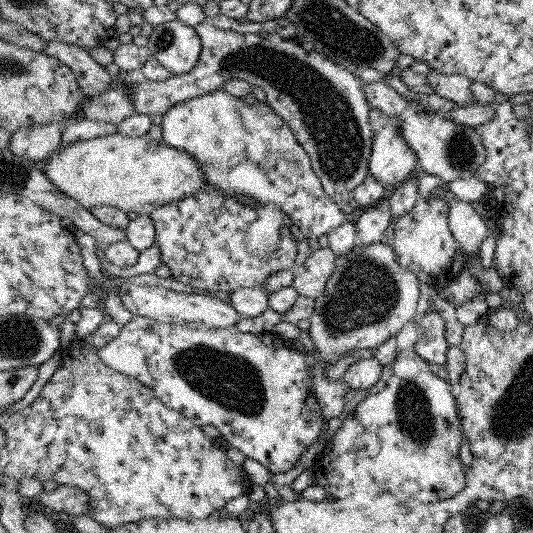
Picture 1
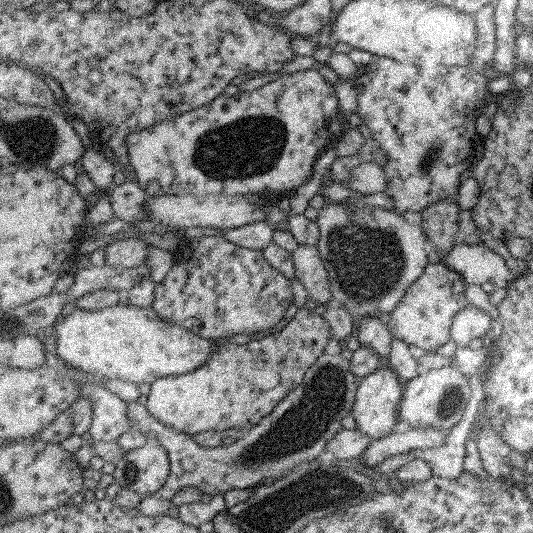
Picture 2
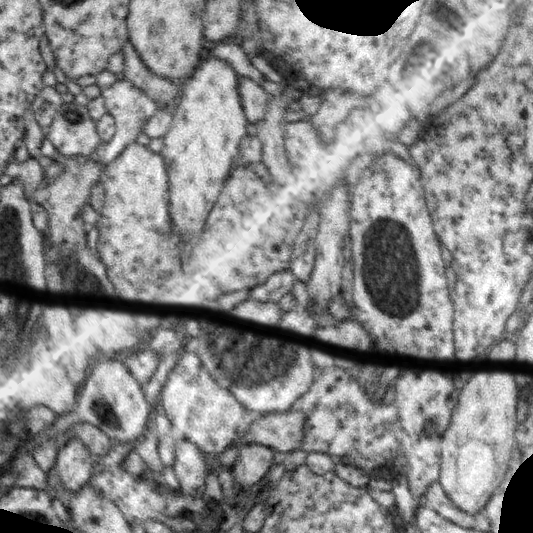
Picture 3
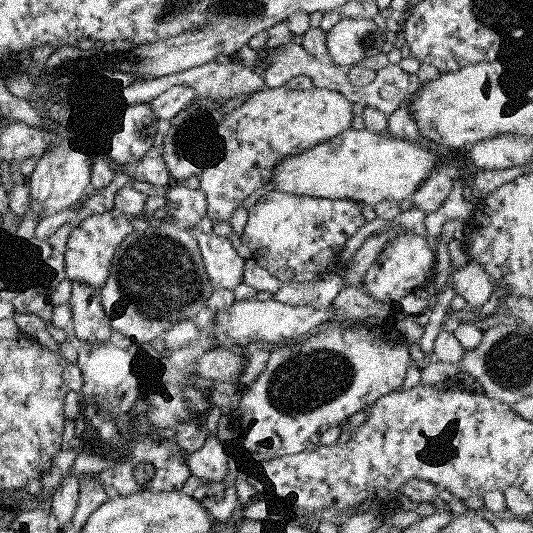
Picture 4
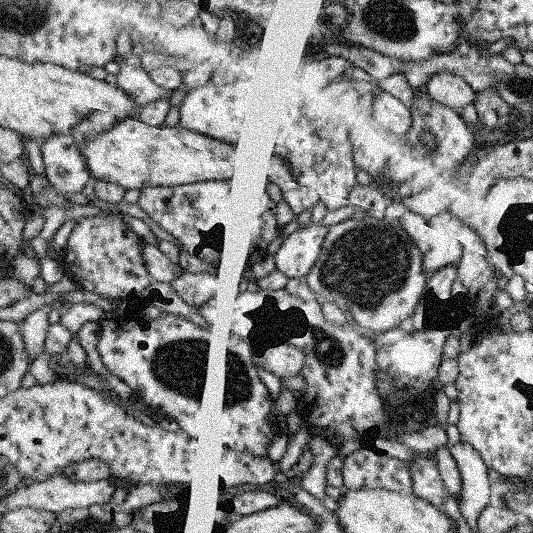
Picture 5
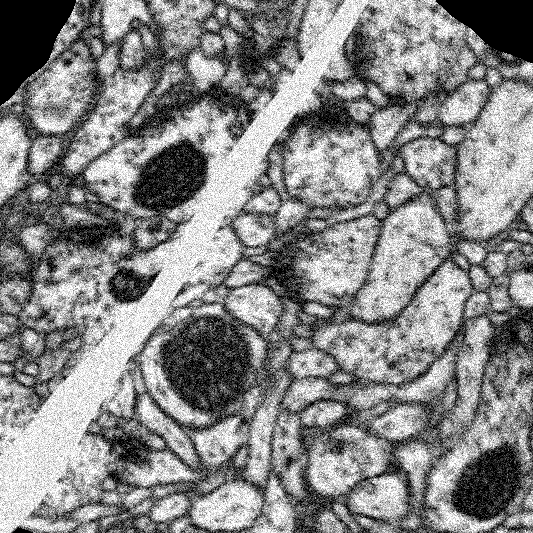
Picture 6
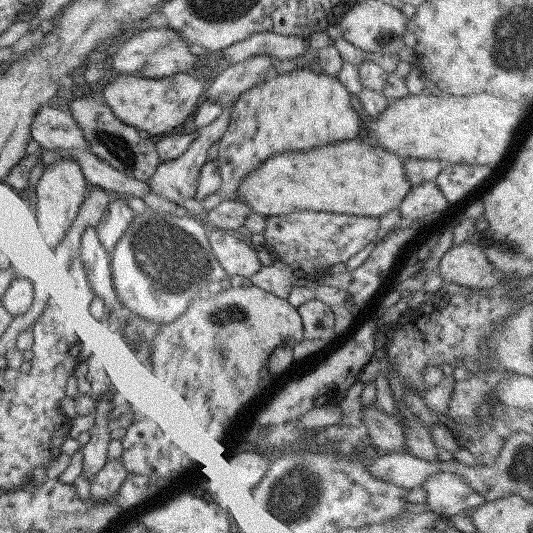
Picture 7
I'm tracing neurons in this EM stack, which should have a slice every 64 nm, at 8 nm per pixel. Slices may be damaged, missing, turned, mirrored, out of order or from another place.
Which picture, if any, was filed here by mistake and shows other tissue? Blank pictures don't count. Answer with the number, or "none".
none

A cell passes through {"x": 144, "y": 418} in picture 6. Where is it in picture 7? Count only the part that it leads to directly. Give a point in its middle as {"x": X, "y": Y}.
{"x": 97, "y": 265}

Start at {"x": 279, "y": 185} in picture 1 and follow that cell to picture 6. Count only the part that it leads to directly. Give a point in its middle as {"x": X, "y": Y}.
{"x": 431, "y": 317}

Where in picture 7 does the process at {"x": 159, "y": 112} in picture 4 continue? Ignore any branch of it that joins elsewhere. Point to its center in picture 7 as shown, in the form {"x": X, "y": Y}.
{"x": 228, "y": 85}

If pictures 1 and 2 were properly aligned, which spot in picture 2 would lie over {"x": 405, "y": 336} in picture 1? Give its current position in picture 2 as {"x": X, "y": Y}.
{"x": 409, "y": 216}

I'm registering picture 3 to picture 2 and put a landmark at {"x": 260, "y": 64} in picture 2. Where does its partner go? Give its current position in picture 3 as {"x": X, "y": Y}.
{"x": 468, "y": 306}

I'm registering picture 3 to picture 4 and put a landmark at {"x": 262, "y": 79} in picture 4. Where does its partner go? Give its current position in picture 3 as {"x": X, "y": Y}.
{"x": 79, "y": 229}

